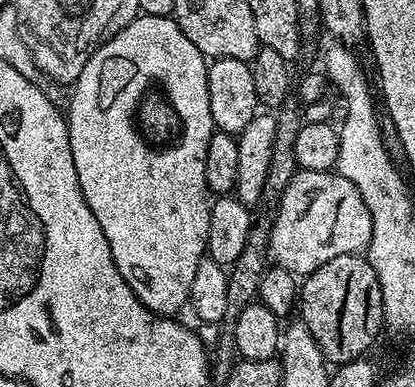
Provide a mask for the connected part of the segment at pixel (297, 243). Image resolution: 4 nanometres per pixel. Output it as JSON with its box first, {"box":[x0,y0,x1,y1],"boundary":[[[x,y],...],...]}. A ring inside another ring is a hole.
{"box":[269,169,371,277],"boundary":[[[298,169],[295,177],[291,177],[291,185],[287,185],[280,203],[275,208],[273,228],[269,234],[269,259],[276,266],[287,269],[293,275],[304,277],[319,269],[319,265],[327,265],[327,261],[335,261],[335,257],[368,252],[370,241],[371,213],[367,213],[367,205],[363,205],[363,197],[359,197],[359,189],[355,189],[355,185],[347,181],[347,177],[338,175],[336,170]]]}

